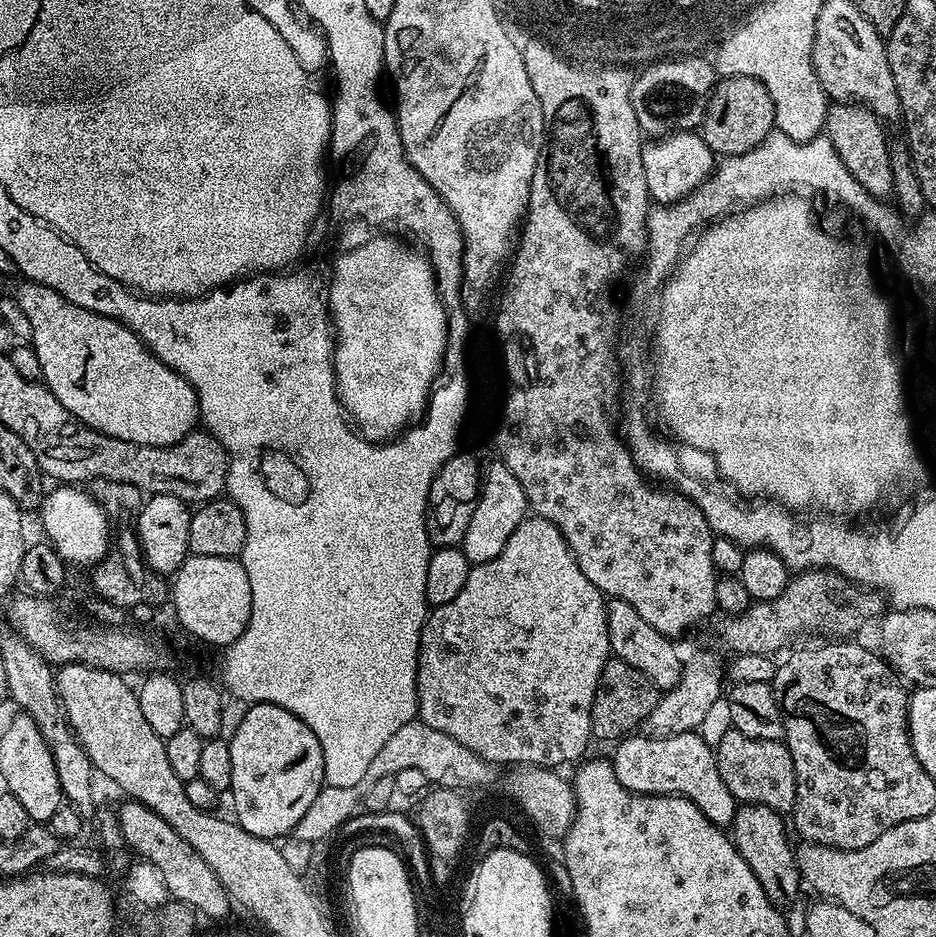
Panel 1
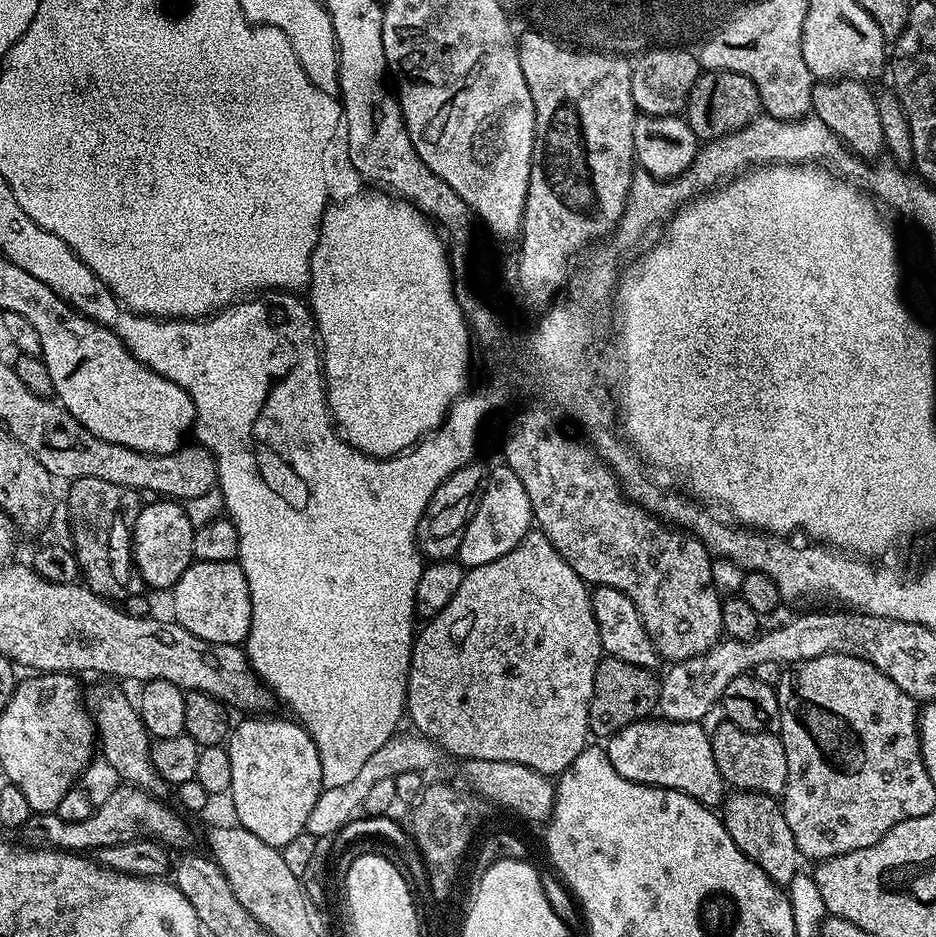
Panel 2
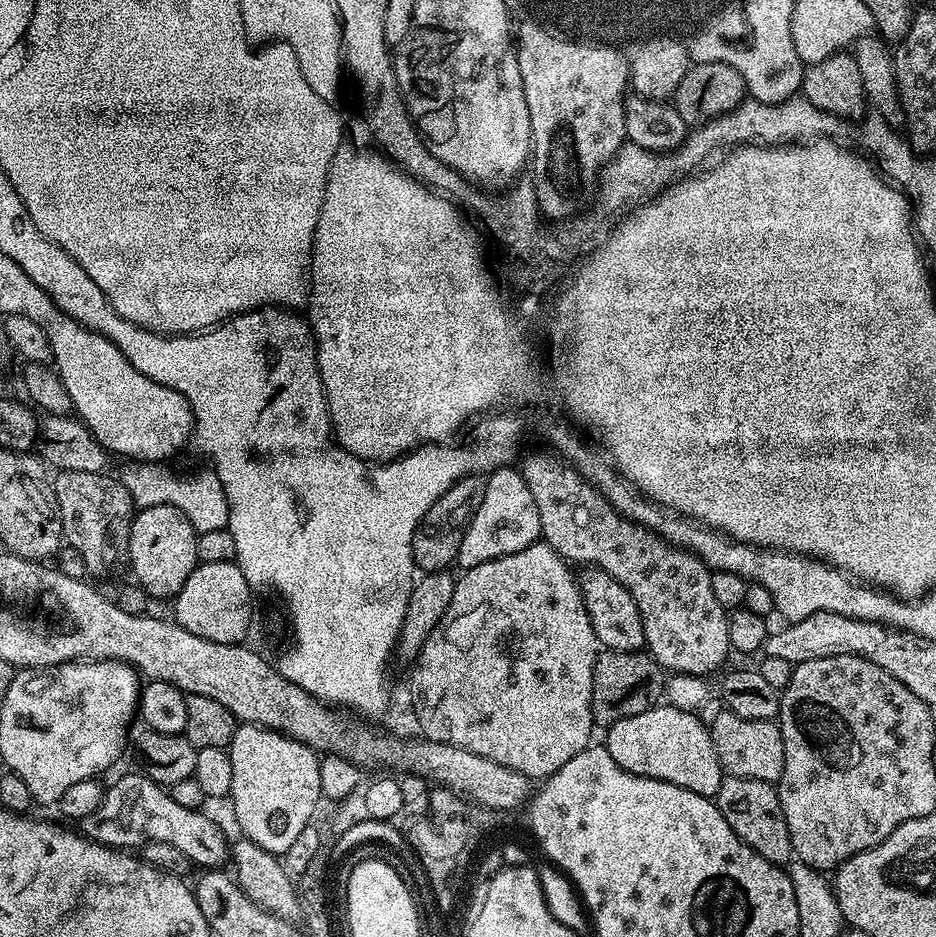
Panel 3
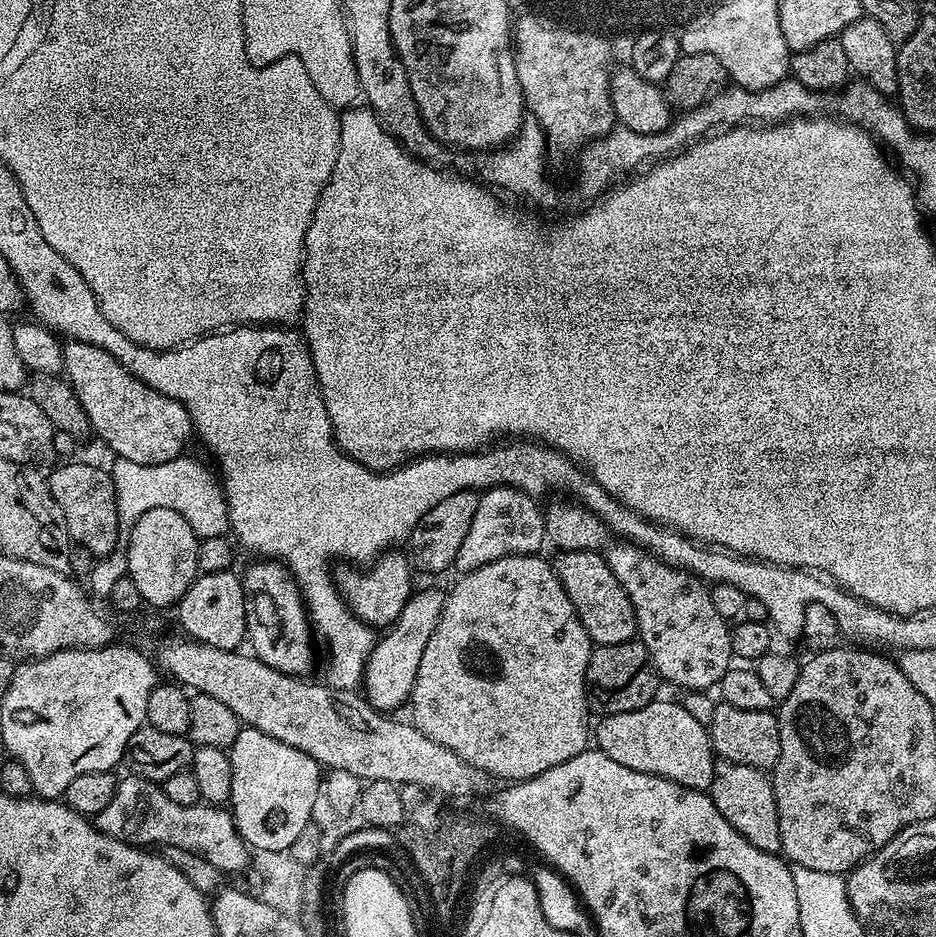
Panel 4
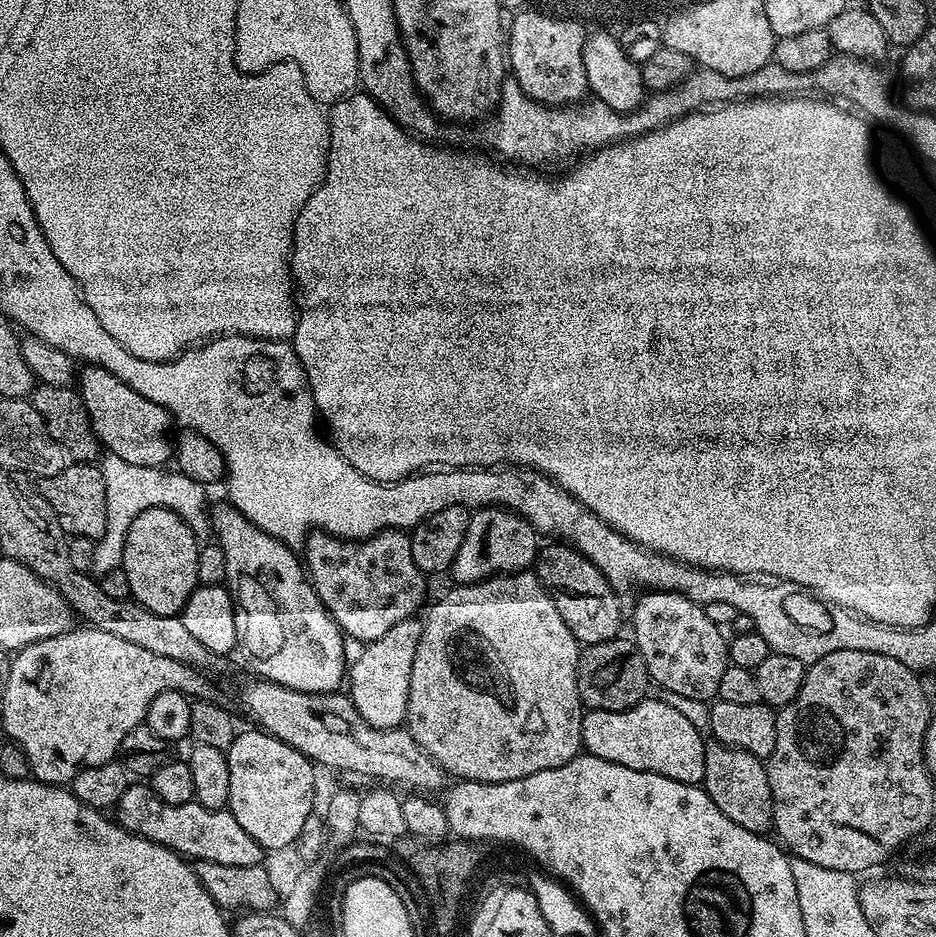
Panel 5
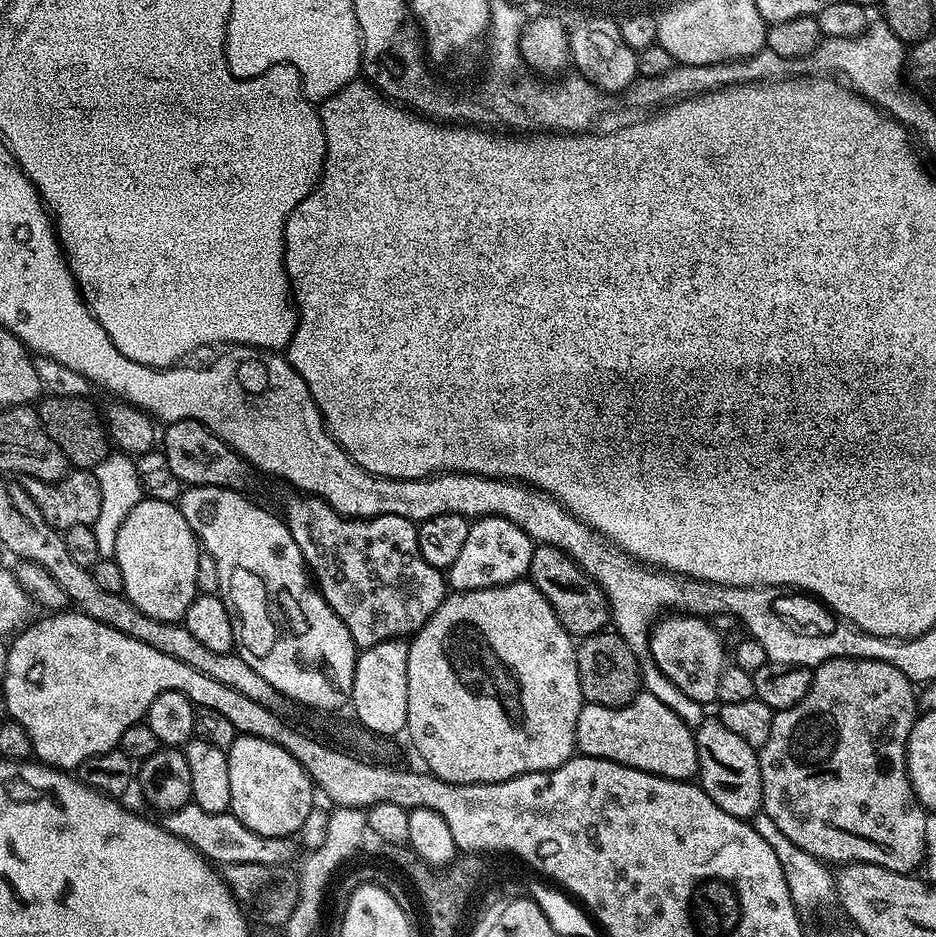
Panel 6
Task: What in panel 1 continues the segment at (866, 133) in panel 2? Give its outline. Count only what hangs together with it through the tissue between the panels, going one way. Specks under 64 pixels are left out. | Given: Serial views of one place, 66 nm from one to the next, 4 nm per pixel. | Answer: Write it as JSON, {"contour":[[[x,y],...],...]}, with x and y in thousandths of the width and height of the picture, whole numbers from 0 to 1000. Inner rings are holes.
{"contour":[[[893,109],[886,114],[882,126],[880,127],[880,141],[886,152],[891,156],[893,161],[893,170],[896,174],[904,177],[904,181],[908,181],[908,186],[912,186],[912,190],[920,196],[931,209],[937,211],[949,211],[954,208],[953,200],[955,199],[955,188],[952,186],[950,155],[951,147],[944,142],[946,133],[939,125],[921,111],[912,111],[909,109]]]}

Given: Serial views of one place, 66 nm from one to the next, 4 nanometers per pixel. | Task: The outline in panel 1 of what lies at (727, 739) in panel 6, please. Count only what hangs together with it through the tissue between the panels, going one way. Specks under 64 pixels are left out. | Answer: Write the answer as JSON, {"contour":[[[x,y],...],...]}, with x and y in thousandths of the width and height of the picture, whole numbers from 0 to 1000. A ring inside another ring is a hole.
{"contour":[[[791,858],[787,861],[780,880],[782,901],[797,916],[797,924],[806,928],[806,937],[814,941],[814,950],[818,950],[818,958],[828,969],[841,971],[851,964],[850,955],[857,949],[855,930],[850,923],[850,905],[842,898],[843,885],[837,870],[823,860],[809,858]]]}

